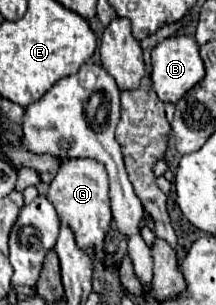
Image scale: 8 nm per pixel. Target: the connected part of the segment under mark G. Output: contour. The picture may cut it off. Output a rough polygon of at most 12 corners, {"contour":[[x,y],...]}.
{"contour":[[66,158],[48,200],[80,248],[104,240],[112,222],[108,172]]}

